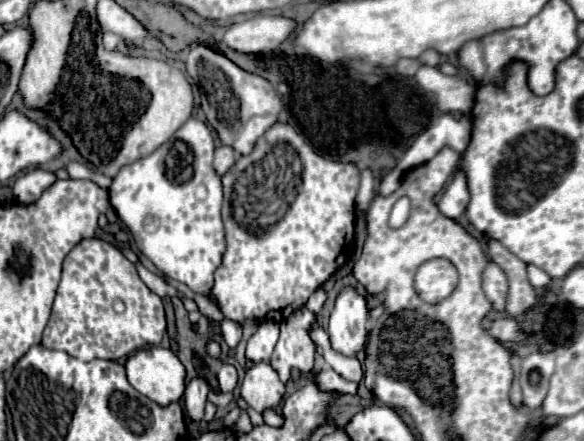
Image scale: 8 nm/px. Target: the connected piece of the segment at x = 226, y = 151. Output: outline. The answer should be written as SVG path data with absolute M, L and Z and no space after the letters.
M218 146L216 154L214 154L214 170L218 172L218 176L224 176L228 172L228 168L234 164L234 150L230 146Z

